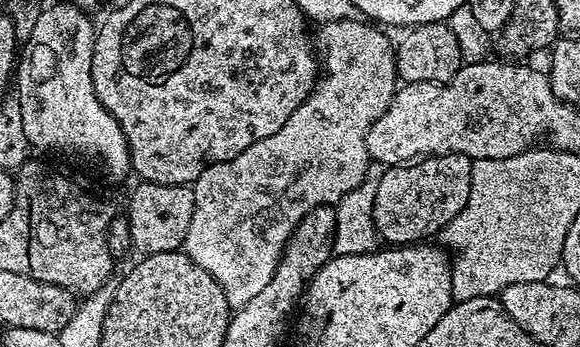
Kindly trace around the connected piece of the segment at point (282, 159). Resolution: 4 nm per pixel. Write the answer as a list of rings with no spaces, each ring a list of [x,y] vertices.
[[[346,18],[336,22],[322,23],[316,30],[319,31],[313,34],[313,46],[321,55],[321,77],[316,81],[315,87],[311,89],[311,95],[301,104],[301,108],[297,108],[297,112],[293,112],[293,116],[289,116],[289,120],[285,120],[285,124],[281,124],[281,128],[277,128],[277,132],[273,132],[273,136],[265,136],[265,140],[257,140],[257,144],[245,148],[245,152],[238,154],[233,160],[210,166],[205,172],[201,172],[201,176],[193,184],[195,211],[193,220],[189,220],[189,232],[185,232],[185,240],[181,249],[184,254],[189,256],[189,260],[193,260],[193,264],[201,264],[201,268],[205,268],[205,272],[209,272],[209,276],[213,276],[213,280],[217,280],[217,284],[221,284],[221,292],[225,294],[225,300],[232,311],[237,311],[245,304],[249,304],[249,300],[253,300],[253,296],[257,296],[257,292],[261,292],[261,288],[265,288],[265,284],[269,284],[279,263],[279,258],[291,238],[291,233],[295,231],[295,225],[310,210],[318,206],[334,207],[335,203],[340,202],[346,194],[353,192],[353,188],[357,188],[357,184],[361,184],[361,180],[365,180],[367,167],[373,162],[371,154],[366,148],[366,133],[369,132],[374,121],[389,108],[397,91],[395,47],[392,39],[387,39],[383,35],[386,33],[378,25],[367,20]]]

